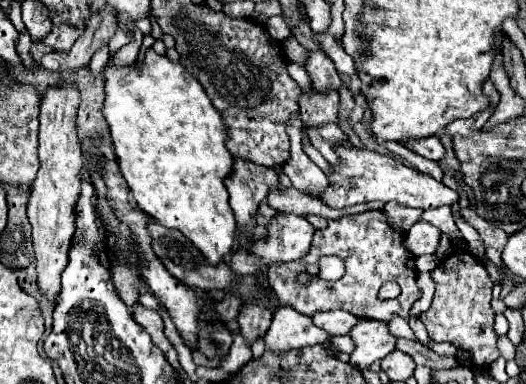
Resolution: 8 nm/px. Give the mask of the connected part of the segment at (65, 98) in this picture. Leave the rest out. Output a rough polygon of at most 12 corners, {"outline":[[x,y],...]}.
{"outline":[[75,86],[49,88],[27,218],[47,300],[75,234],[83,158]]}

